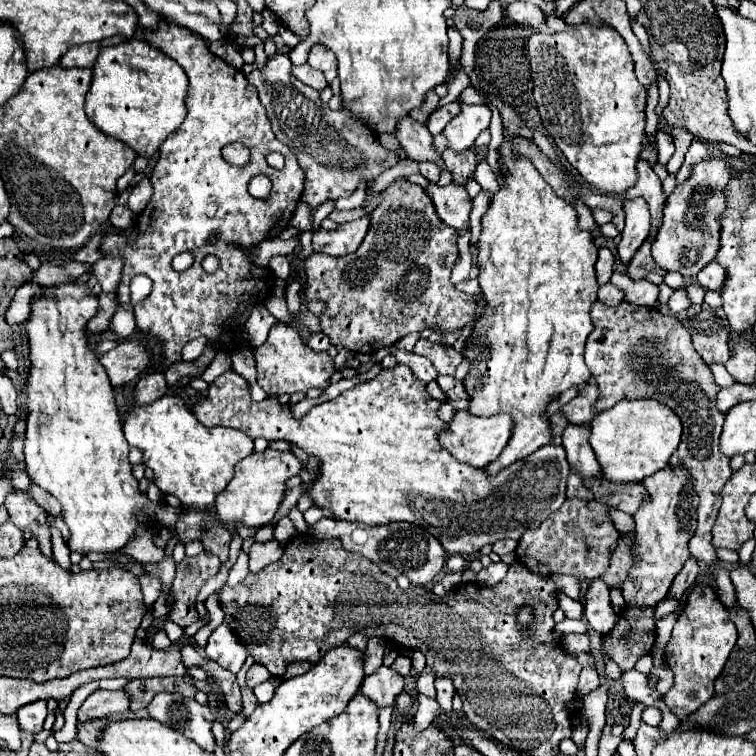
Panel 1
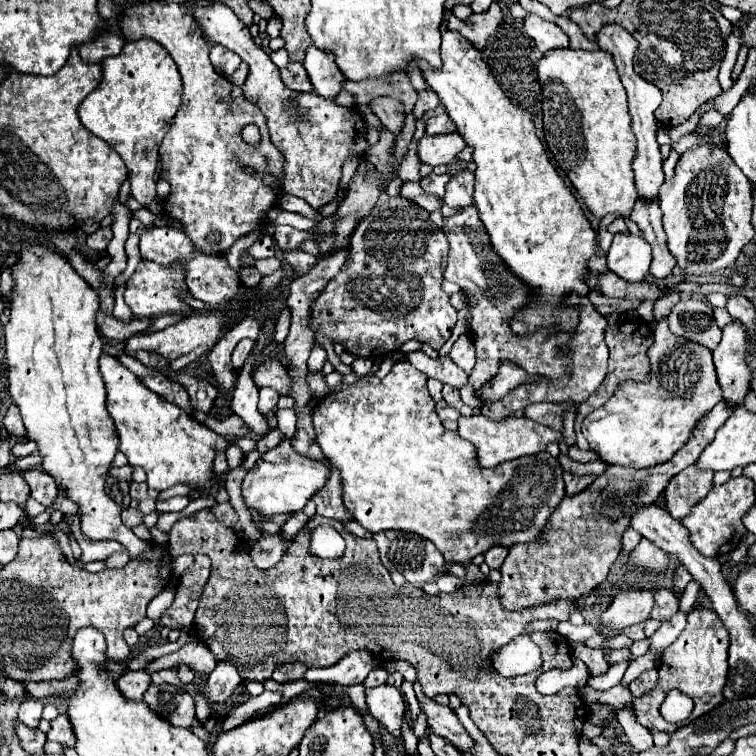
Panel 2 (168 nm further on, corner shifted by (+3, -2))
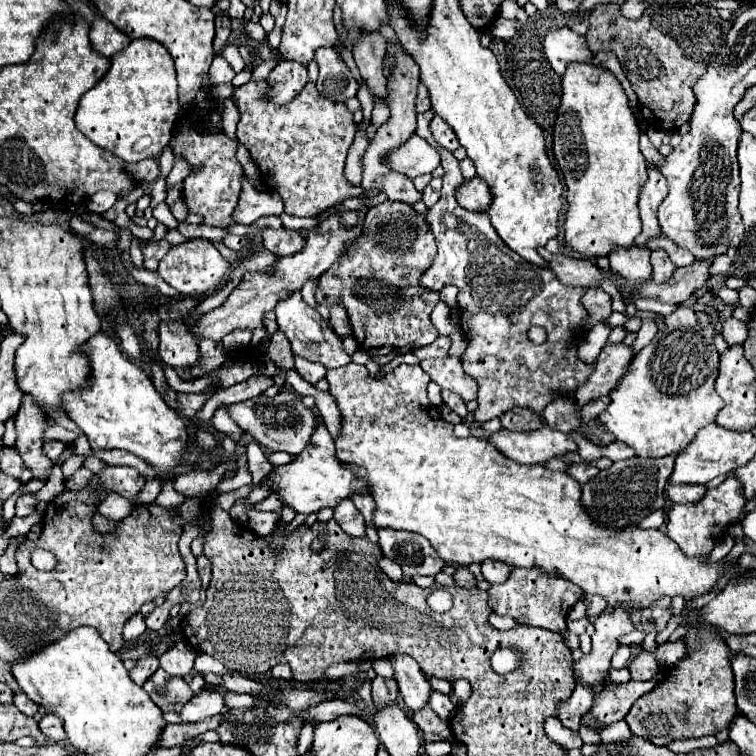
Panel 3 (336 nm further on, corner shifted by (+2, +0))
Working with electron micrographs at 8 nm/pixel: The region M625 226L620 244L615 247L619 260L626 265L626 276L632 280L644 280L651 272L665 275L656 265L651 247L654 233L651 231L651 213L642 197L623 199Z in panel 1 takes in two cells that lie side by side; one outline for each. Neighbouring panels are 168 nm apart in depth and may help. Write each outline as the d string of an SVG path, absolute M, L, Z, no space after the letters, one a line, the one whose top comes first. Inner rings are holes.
M642 197L623 199L623 212L625 226L621 232L620 244L615 247L615 252L622 263L628 263L646 237L651 233L651 213L648 204Z
M649 233L643 246L640 246L639 251L636 251L632 259L625 263L626 276L632 280L644 280L651 272L665 275L666 272L660 266L656 265L654 257L652 257L651 247L654 239L654 233Z

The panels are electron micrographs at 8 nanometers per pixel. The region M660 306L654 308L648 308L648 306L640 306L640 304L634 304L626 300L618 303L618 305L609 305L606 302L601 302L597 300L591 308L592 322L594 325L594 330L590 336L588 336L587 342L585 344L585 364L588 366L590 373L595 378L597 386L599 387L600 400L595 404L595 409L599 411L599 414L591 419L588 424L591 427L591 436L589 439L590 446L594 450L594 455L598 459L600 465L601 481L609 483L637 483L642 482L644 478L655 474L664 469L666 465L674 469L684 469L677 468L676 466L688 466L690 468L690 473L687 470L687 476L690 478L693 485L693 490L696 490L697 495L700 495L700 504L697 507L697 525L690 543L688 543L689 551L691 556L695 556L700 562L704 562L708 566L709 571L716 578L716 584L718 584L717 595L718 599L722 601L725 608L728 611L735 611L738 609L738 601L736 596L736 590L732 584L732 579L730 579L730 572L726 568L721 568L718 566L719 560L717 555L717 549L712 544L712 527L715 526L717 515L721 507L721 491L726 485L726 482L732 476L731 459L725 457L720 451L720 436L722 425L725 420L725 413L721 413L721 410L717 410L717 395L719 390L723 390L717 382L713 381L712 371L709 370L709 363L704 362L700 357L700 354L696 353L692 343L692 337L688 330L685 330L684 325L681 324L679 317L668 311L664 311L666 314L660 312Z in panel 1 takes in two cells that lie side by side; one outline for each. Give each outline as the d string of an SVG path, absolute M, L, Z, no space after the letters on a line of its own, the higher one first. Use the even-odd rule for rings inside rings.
M624 297L618 305L609 305L600 300L594 302L590 314L594 330L588 336L585 344L585 364L599 387L600 400L595 404L595 409L603 412L603 410L611 408L622 400L647 399L666 404L680 418L682 425L681 439L676 453L670 457L669 467L684 469L676 466L688 466L690 473L687 470L687 476L691 480L693 490L696 490L697 495L700 495L700 504L697 507L697 525L694 535L688 543L689 551L691 556L695 556L697 560L704 562L716 578L718 599L722 601L728 611L735 611L738 609L738 601L736 590L732 584L732 579L730 579L730 572L726 568L718 566L718 562L721 560L718 558L717 549L712 544L712 527L715 526L720 511L721 491L733 473L731 459L721 453L719 444L725 413L717 410L717 395L719 390L723 389L720 385L717 385L717 382L713 381L709 363L704 362L700 354L696 353L692 337L681 324L679 317L668 311L664 311L666 314L662 314L660 309L662 310L660 306L648 308L648 306L634 304Z
M622 400L611 408L599 412L588 424L591 427L590 446L600 465L601 481L609 483L637 483L669 465L670 457L676 453L681 434L680 418L666 404L656 400Z

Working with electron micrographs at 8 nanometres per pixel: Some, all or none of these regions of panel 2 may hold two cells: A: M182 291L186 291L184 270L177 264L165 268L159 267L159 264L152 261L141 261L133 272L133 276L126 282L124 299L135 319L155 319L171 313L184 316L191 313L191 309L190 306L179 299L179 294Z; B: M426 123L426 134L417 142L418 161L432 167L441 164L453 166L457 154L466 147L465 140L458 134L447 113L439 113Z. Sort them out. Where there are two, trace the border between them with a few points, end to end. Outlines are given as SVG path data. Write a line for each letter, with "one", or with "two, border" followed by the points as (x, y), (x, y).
A: one
B: two, border (455, 131), (438, 134), (426, 133)

